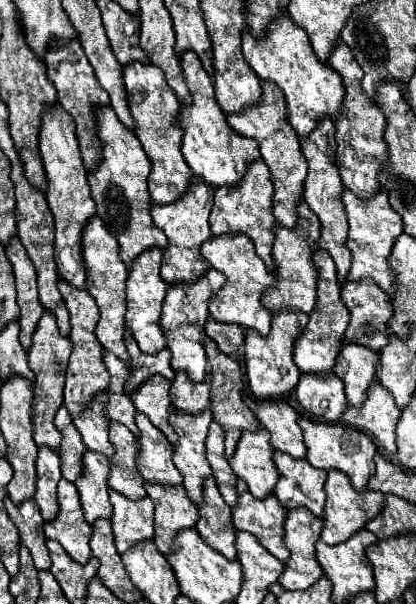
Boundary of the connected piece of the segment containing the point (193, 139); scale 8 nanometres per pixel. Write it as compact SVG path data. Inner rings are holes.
M186 50L180 56L180 66L184 72L184 80L190 90L190 96L192 96L190 104L180 104L180 114L178 114L178 126L184 130L182 154L188 162L188 166L192 168L192 172L196 176L204 178L206 184L210 184L210 186L236 184L240 180L240 176L244 176L248 164L252 160L260 158L258 144L252 138L236 134L234 128L226 122L226 114L220 110L220 106L216 104L216 98L214 98L212 78L202 68L202 62L196 56L196 52Z

